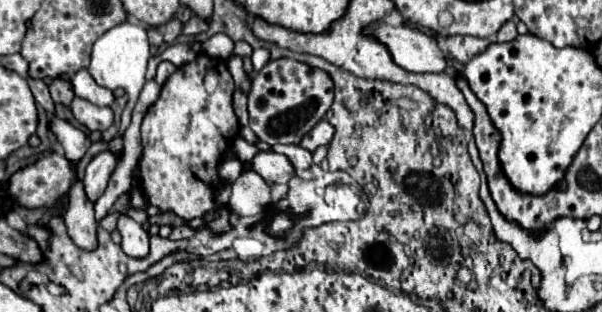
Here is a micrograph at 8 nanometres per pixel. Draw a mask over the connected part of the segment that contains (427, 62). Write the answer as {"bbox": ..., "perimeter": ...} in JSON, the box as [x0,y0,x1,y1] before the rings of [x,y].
{"bbox":[367,23,447,73],"perimeter":[[[375,23],[367,29],[375,35],[393,55],[393,61],[413,73],[441,73],[447,67],[447,55],[439,49],[433,35],[427,35],[415,27],[391,27],[387,23]]]}

